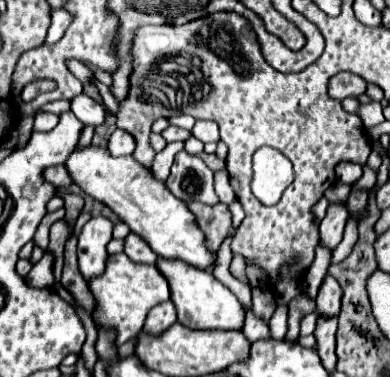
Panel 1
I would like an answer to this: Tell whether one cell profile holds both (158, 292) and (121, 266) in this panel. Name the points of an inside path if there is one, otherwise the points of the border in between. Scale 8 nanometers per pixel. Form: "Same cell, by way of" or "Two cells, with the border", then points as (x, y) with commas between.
Same cell, by way of (148, 292), (136, 279)

